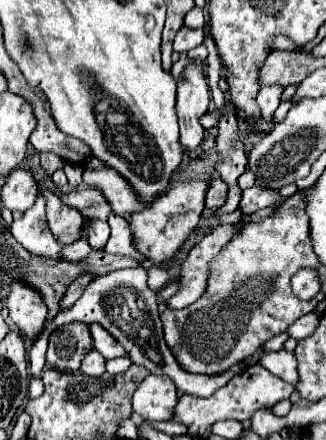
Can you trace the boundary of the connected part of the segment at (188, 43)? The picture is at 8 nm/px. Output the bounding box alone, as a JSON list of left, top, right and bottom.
[174,26,204,52]

